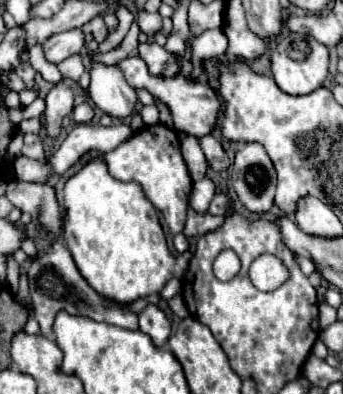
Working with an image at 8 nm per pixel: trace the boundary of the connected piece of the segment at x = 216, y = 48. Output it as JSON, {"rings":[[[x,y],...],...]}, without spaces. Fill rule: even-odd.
{"rings":[[[210,30],[210,32],[204,32],[202,36],[194,38],[192,42],[186,42],[186,46],[192,52],[192,56],[190,56],[192,72],[190,72],[190,76],[186,76],[186,80],[198,82],[202,72],[204,72],[204,64],[208,60],[220,58],[228,48],[228,40],[226,40],[222,30]]]}

